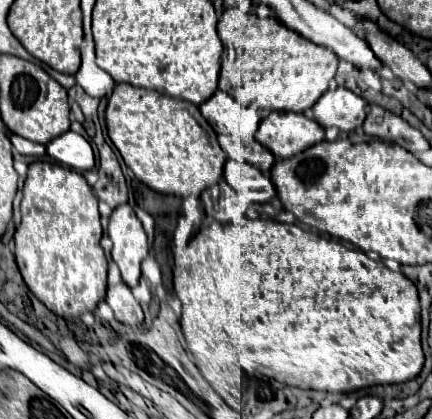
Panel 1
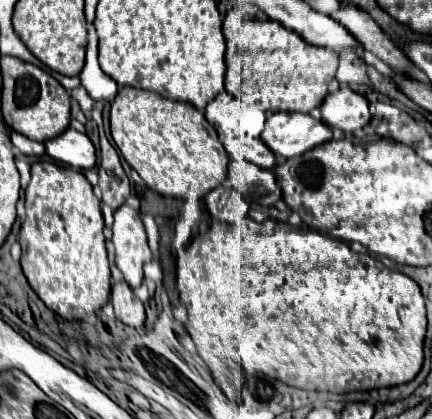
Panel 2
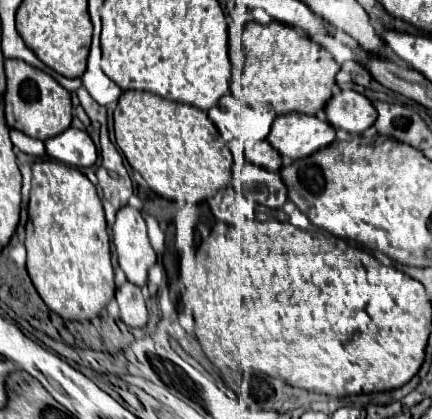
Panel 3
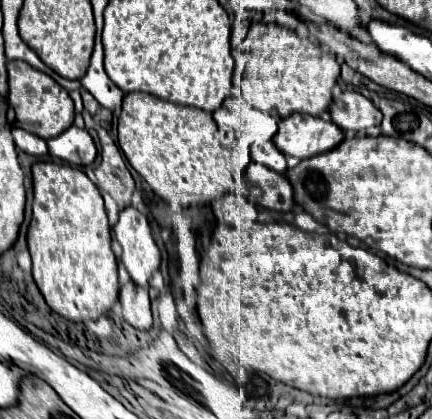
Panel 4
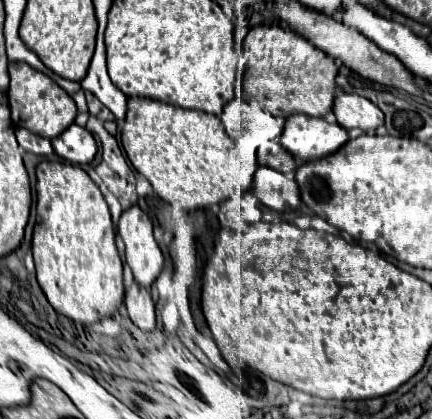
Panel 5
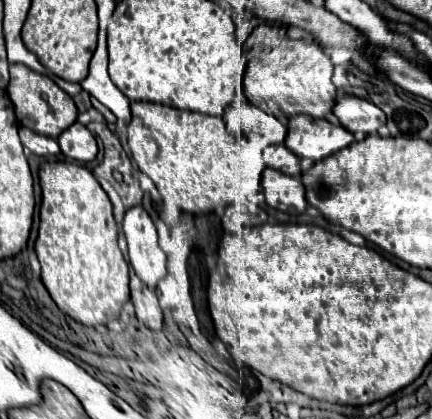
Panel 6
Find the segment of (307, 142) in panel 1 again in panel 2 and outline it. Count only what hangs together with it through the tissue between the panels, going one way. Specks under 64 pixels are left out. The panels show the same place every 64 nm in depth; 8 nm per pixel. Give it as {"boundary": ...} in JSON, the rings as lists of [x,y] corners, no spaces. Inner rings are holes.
{"boundary":[[[298,112],[272,114],[262,132],[262,142],[284,158],[302,156],[328,140],[332,140],[332,130],[322,120]]]}

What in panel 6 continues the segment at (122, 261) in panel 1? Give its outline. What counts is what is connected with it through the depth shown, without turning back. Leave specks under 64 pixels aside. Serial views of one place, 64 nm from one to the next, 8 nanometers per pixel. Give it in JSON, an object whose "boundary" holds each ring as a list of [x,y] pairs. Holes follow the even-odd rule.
{"boundary":[[[134,206],[126,212],[122,230],[126,234],[128,258],[136,276],[148,288],[156,288],[156,284],[166,276],[166,254],[158,244],[154,222],[142,206]]]}

